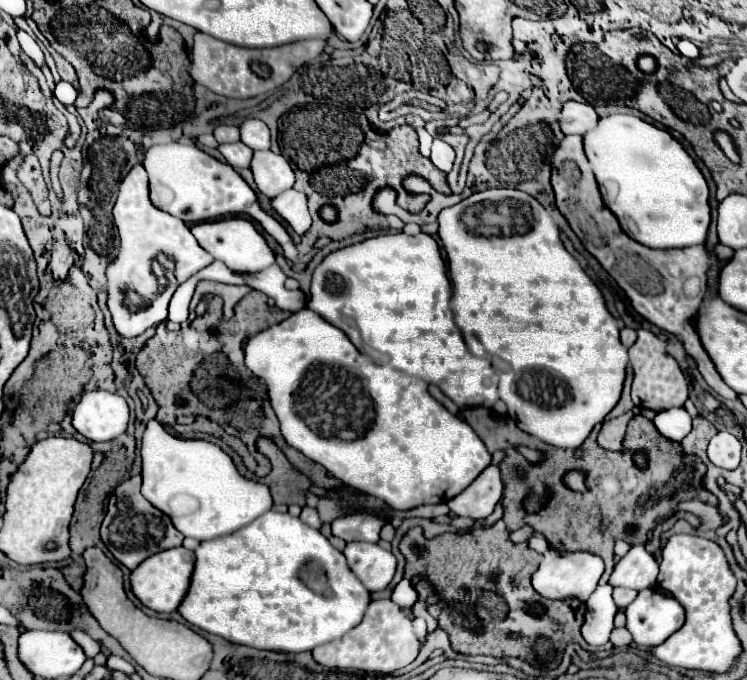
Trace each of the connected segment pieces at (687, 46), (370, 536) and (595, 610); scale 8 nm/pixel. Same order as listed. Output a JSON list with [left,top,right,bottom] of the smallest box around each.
[[676,40,700,60],[332,514,386,542],[582,584,618,646]]

